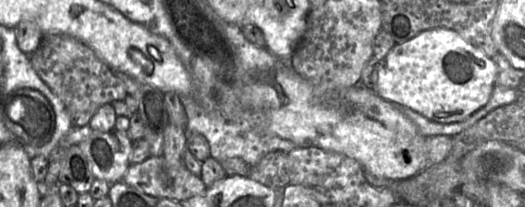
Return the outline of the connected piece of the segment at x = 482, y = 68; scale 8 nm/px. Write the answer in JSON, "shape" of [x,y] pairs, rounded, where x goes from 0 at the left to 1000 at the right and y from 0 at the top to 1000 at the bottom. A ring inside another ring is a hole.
{"shape":[[[829,135],[806,155],[771,208],[754,213],[750,222],[750,232],[739,256],[731,290],[731,324],[720,353],[716,396],[716,449],[731,483],[741,488],[758,517],[783,527],[806,556],[817,580],[834,594],[867,594],[890,570],[912,512],[926,493],[937,425],[943,411],[945,367],[947,314],[943,295],[937,280],[930,275],[920,242],[891,208],[882,179],[878,179],[870,155],[863,145],[850,135]]]}

